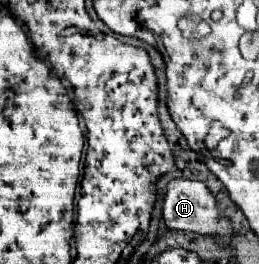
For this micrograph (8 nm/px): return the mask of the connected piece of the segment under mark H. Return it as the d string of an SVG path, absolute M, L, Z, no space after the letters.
M172 178L166 186L166 194L164 194L164 206L162 206L162 216L168 228L174 230L182 230L182 232L198 232L198 234L210 234L216 236L220 242L228 242L232 236L232 226L220 218L218 208L216 208L216 200L210 194L210 190L196 180L188 180L188 178Z

